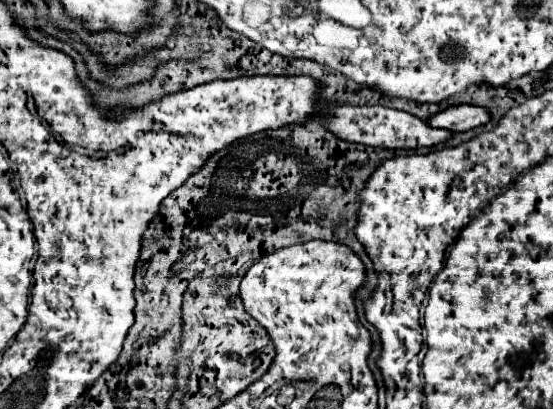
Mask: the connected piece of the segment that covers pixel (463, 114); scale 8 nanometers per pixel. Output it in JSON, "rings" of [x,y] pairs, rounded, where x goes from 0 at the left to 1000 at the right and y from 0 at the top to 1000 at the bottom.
{"rings":[[[828,257],[778,286],[774,301],[781,311],[799,311],[828,325],[828,320],[850,320],[857,311],[879,306],[882,296],[886,296],[886,276],[879,276],[879,267],[857,257]]]}

